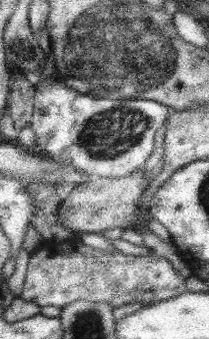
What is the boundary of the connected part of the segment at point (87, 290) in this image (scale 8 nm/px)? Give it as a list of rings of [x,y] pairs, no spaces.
[[[53,242],[52,255],[39,250],[32,253],[19,298],[37,307],[53,306],[61,309],[77,300],[104,303],[113,308],[126,304],[145,305],[169,300],[187,291],[184,278],[169,261],[149,252],[147,256],[123,255],[117,251],[98,251],[81,242]]]

